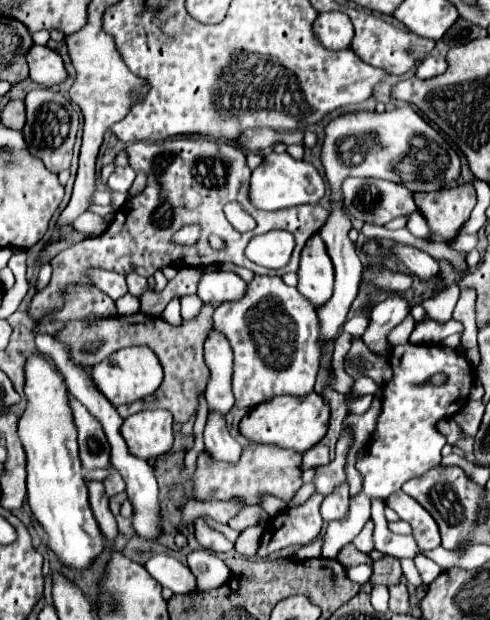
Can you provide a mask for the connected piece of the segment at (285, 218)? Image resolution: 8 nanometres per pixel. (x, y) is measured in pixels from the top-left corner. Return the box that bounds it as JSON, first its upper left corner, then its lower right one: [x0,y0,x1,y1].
[29,138,329,324]

